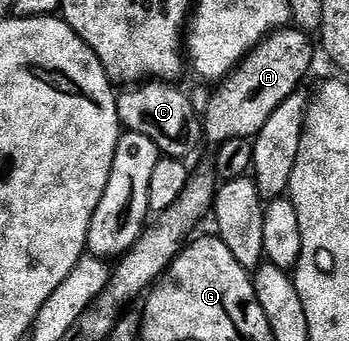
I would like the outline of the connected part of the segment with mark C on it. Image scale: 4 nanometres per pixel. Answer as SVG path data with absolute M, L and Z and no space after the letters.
M142 82L130 86L127 92L119 91L118 117L123 129L156 142L159 153L166 158L186 158L200 140L200 116L194 113L194 104L170 82Z

